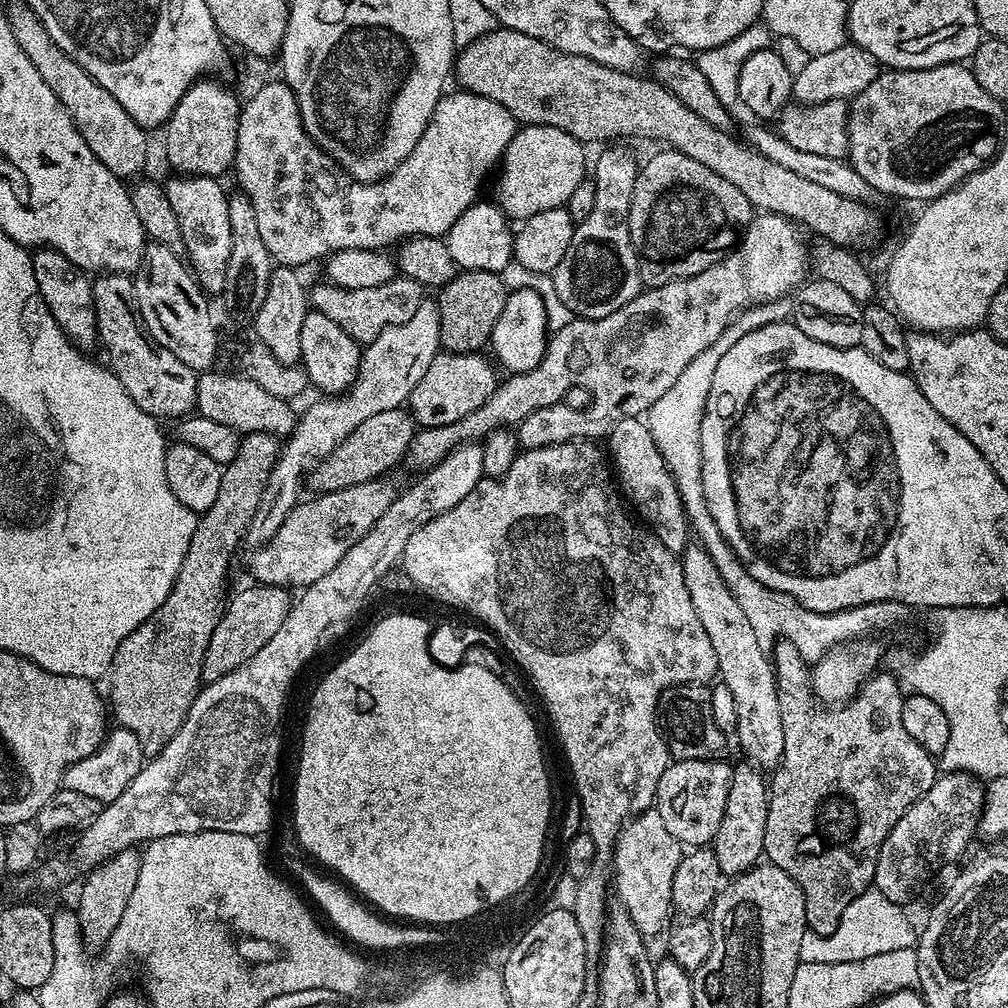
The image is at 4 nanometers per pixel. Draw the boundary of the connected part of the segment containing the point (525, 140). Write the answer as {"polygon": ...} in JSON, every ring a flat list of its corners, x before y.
{"polygon":[[541,124,523,125,507,144,500,164,500,190,497,203,509,219,523,222,544,210,565,207,575,187,586,178,585,145,566,130]]}

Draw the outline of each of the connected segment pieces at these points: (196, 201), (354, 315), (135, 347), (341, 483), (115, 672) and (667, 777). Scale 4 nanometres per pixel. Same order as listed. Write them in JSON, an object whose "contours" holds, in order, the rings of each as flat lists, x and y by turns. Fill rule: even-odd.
{"contours":[[[182,176,167,181,166,191,174,214,182,226,182,242,190,271,196,283,209,297,219,297,226,286,226,266,230,266,229,193,224,192,219,179,210,176]],[[394,278,390,282,382,282,382,286,370,286,366,290,350,290,331,282,323,283,311,285,311,307,315,311,326,314,326,318,338,322,342,326,342,330,346,330,346,334,350,334,350,338,354,338,361,346,366,346,371,340,378,338,378,334,382,334,382,330,386,330,390,326,402,326,402,322,410,319,414,310,418,310,421,300,426,296,425,289,417,280,407,278]],[[100,274,92,280,96,335,99,347,108,351,107,367,122,382,126,394,138,402,146,413,157,418,184,418,196,407,196,377,193,368,174,358,144,326,142,310,138,310,136,282,128,274]],[[407,407,394,410,382,410,374,418,366,418,350,438,342,441,329,456,319,461,311,469,310,484,316,487,317,493,346,490,346,486,358,486,362,482,381,479,400,459,408,456,408,448,416,436,418,425,412,419]],[[265,432,245,433,241,437,238,454,221,471,218,495,214,498,213,505,197,519,194,537,191,538,182,570,179,571,171,594,151,618,123,639,115,652,112,670,108,676,110,708,115,721,138,738,145,757,157,756,170,739,174,738,200,692,204,680,201,670,206,648,226,607,228,568,240,542,242,544,247,537,249,524,257,512,258,502,280,450,279,439]],[[727,759,719,760,678,760,669,763,668,769,662,774,662,778,658,782,658,790,656,791,656,802,654,810,658,814,662,814,662,822,666,822,666,830,670,830,670,834,674,834,674,838,682,846,708,846,711,845,713,838,718,834,718,826,722,826,722,814,726,814,726,798,730,794,730,786,732,785,733,765,727,764]]]}

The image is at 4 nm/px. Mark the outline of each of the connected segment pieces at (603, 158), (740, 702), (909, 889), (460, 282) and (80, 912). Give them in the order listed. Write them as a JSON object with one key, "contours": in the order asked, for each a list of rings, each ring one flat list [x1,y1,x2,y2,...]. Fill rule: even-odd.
{"contours":[[[608,146,604,153,596,160,596,169,591,169,590,176,594,182,594,208,586,218,576,224,574,234,570,238,570,246,566,254,562,254,562,262,551,272,554,288,558,297,572,311,573,317,585,320,606,318,606,314,614,314,626,302,630,302,642,291,640,283,640,262,636,258,636,247,630,238,628,225,628,211,630,202,634,198,634,182,638,171,638,160,620,148]],[[699,542,689,543,682,553,686,588,694,602,698,620,714,646,716,670,719,679,734,694,734,707,738,709,738,726,734,740,740,743,747,759,761,770,775,770,780,766,780,755,784,749,782,742,782,713,778,711,778,690,776,670,769,653,758,646,758,638,751,628,738,598,730,594,730,586,722,582,718,566,710,559,710,554]],[[970,772,937,775,934,786,930,786,930,790,926,790,926,794,922,794,890,830,878,854,875,891,886,894,890,902,908,906,935,872,954,863,967,850,972,835,975,837,980,827,985,791,985,781]],[[457,271,456,276,438,292,438,303,440,306,440,346,446,352,475,352,489,343,492,339,492,331,496,324,501,323,508,302,509,288,494,272]],[[133,847,114,854,83,877,85,880,80,888,80,905,75,905,74,911,80,922,80,935,89,949,100,950,107,945,110,934,114,934,114,926,118,926,122,920,122,910,126,910,130,902,130,894,134,894,141,870,142,855]]]}

